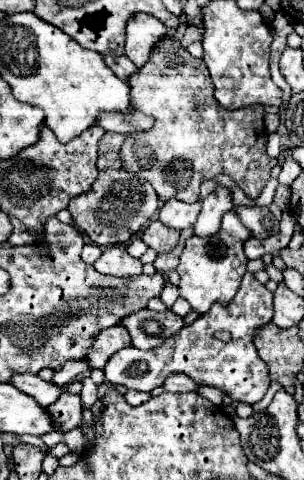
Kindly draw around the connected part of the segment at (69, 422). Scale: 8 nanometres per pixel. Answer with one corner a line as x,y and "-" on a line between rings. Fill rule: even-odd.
62,391
56,403
48,407
48,413
56,421
60,431
68,431
80,425
82,421
82,399
70,391

